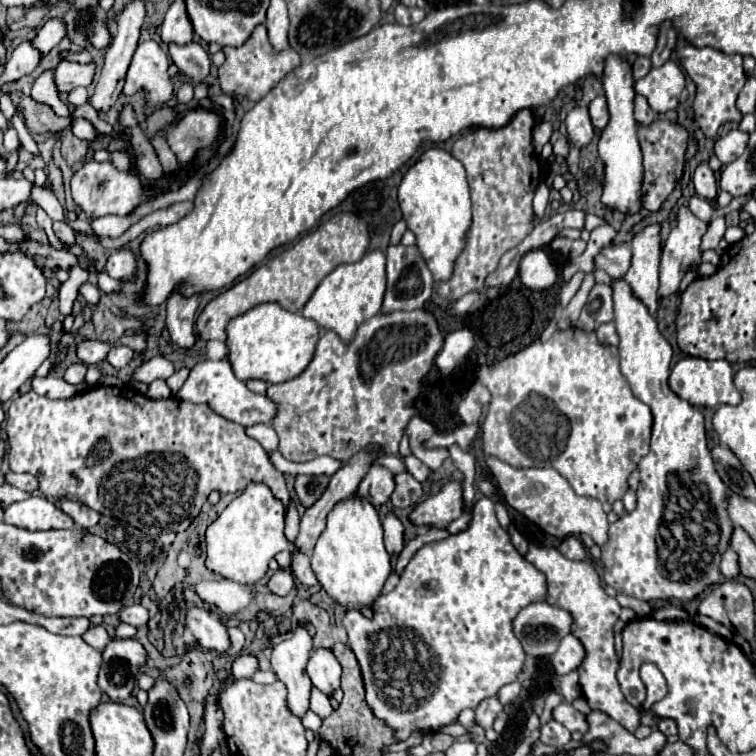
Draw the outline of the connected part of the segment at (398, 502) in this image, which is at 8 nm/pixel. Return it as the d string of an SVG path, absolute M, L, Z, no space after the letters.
M408 472L396 474L394 482L396 482L396 490L392 492L390 500L392 500L392 504L396 508L406 508L406 506L410 506L410 504L420 500L422 484L418 480L414 480L412 474L408 474Z

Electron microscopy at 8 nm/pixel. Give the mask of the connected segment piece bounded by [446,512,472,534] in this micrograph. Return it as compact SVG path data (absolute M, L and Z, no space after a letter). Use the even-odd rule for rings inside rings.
M464 512L458 520L454 520L446 530L450 532L450 534L456 534L456 532L462 532L462 530L466 530L468 528L468 524L470 524L470 518L472 518L472 514L470 512Z

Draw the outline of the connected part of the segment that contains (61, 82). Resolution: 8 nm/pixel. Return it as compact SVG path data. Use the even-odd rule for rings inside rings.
M62 60L54 72L54 84L58 92L72 92L78 86L90 86L94 78L94 62L92 64L76 64Z

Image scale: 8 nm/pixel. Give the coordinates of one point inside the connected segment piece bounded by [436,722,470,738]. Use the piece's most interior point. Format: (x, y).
(454, 729)

